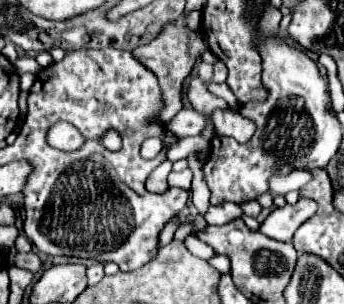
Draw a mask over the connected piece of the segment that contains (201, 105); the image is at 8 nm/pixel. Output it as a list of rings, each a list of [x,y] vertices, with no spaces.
[[[194,75],[194,77],[190,79],[186,97],[188,97],[188,101],[192,103],[192,107],[198,109],[200,113],[204,113],[206,117],[210,117],[210,113],[212,113],[214,109],[218,109],[218,107],[228,107],[224,99],[212,95],[212,93],[208,91],[208,83],[204,83],[204,81],[200,79],[200,75]]]

